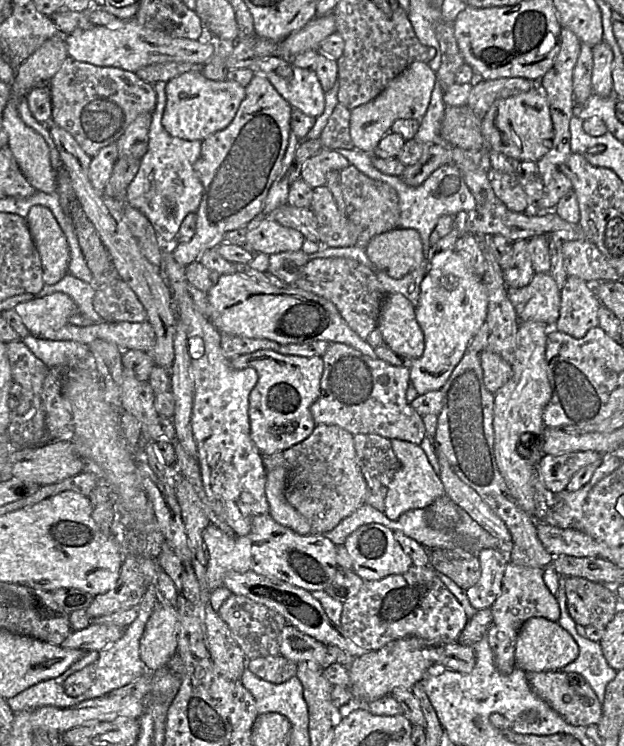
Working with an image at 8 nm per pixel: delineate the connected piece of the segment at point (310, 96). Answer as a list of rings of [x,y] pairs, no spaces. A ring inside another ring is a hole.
[[[269,57],[250,67],[264,75],[292,106],[312,117],[325,109],[325,91],[314,70],[297,67],[280,57]]]

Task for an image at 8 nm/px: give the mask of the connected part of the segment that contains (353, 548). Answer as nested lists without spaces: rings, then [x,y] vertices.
[[[369,523],[360,526],[351,533],[343,544],[352,560],[352,569],[364,581],[380,580],[393,574],[403,574],[413,565],[411,557],[406,554],[394,537],[394,531],[379,524]]]

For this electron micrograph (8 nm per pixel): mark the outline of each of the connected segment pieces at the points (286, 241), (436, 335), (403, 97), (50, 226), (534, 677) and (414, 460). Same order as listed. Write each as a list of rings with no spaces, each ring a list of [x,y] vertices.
[[[261,216],[249,227],[247,239],[253,252],[267,255],[299,251],[306,240],[300,231],[283,226],[270,216]]]
[[[456,249],[439,251],[433,255],[420,284],[416,307],[416,320],[424,336],[424,351],[409,367],[410,382],[418,395],[441,390],[483,325],[487,307],[487,293],[482,278],[467,266]]]
[[[425,62],[411,63],[373,100],[351,110],[350,135],[354,149],[373,153],[382,137],[398,119],[420,120],[426,113],[436,82],[436,71]]]
[[[33,206],[26,221],[41,258],[43,281],[46,285],[53,285],[69,273],[70,248],[67,238],[53,213],[44,206]]]
[[[562,670],[531,672],[526,677],[533,692],[543,699],[564,720],[573,726],[597,725],[602,718],[602,705],[583,676]]]
[[[392,439],[391,444],[400,462],[400,468],[388,486],[384,514],[391,520],[397,520],[408,510],[428,508],[437,498],[446,493],[439,475],[433,469],[421,446],[399,439]]]

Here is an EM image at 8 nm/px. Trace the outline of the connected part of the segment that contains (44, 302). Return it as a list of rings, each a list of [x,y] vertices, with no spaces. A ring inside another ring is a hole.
[[[56,292],[42,298],[19,303],[16,313],[29,332],[39,337],[55,333],[77,313],[75,302],[65,293]]]

